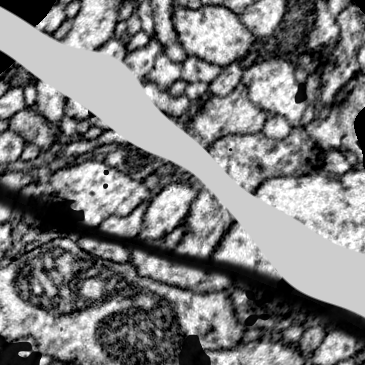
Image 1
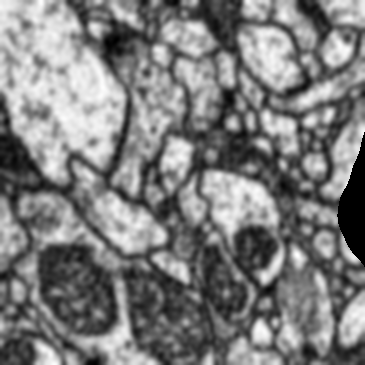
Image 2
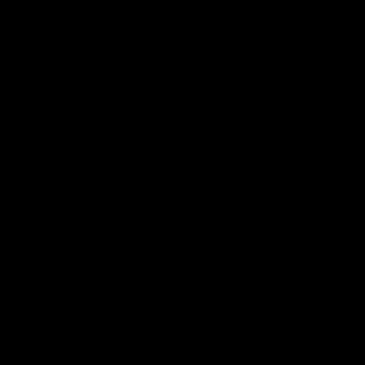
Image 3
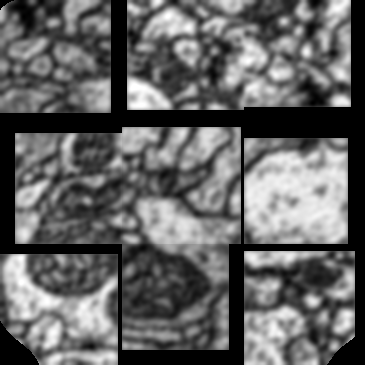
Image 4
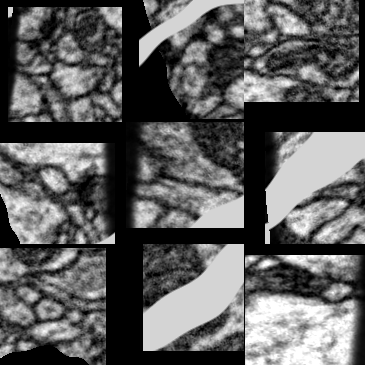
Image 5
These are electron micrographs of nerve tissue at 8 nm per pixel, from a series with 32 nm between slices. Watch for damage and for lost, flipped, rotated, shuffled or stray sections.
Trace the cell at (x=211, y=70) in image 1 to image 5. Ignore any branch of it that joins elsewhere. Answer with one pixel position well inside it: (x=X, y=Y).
(x=40, y=65)

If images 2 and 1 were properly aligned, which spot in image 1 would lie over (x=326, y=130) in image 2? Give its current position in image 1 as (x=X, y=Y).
(x=132, y=18)

